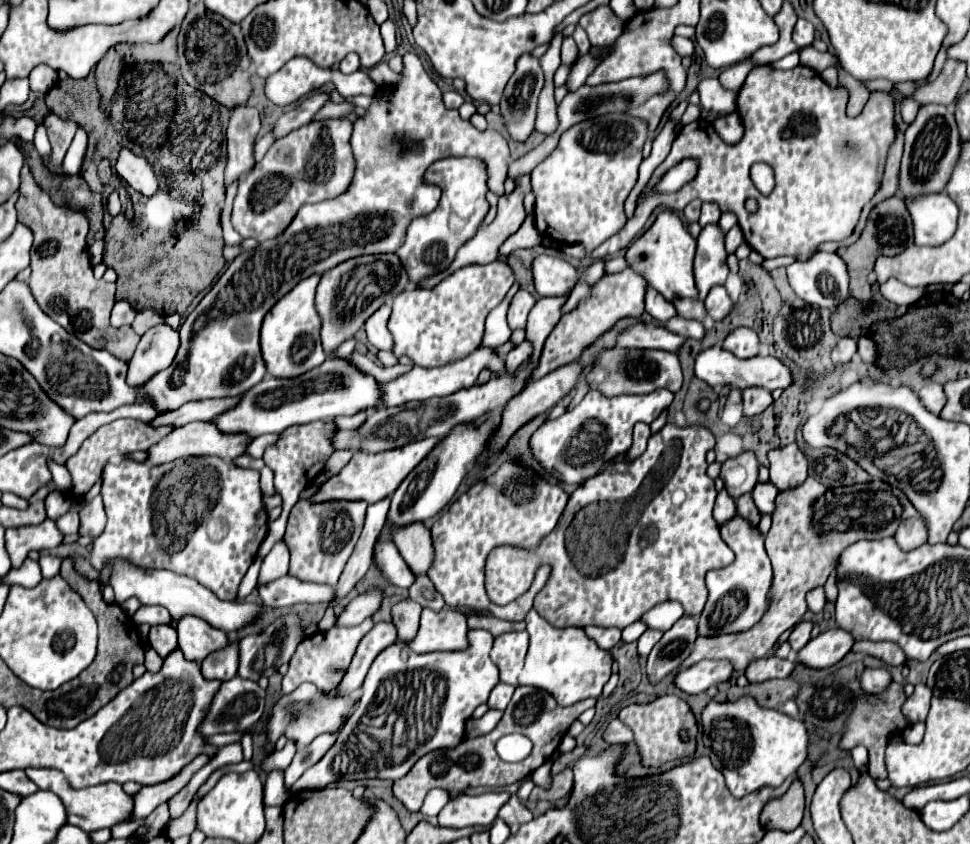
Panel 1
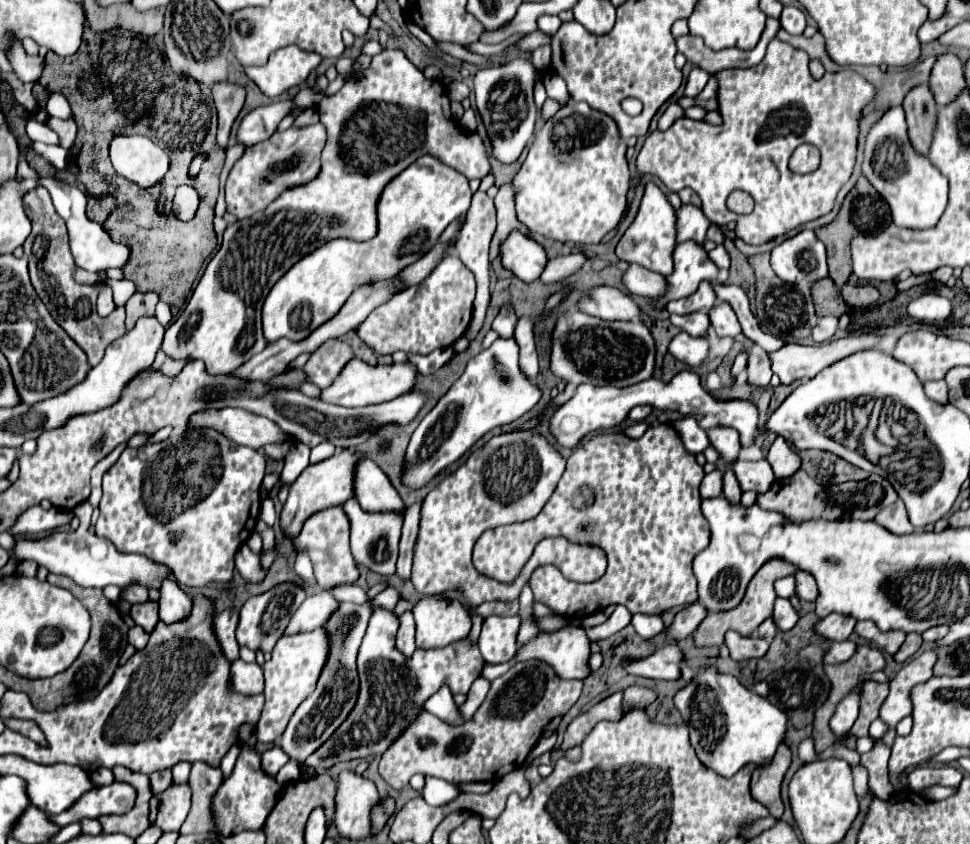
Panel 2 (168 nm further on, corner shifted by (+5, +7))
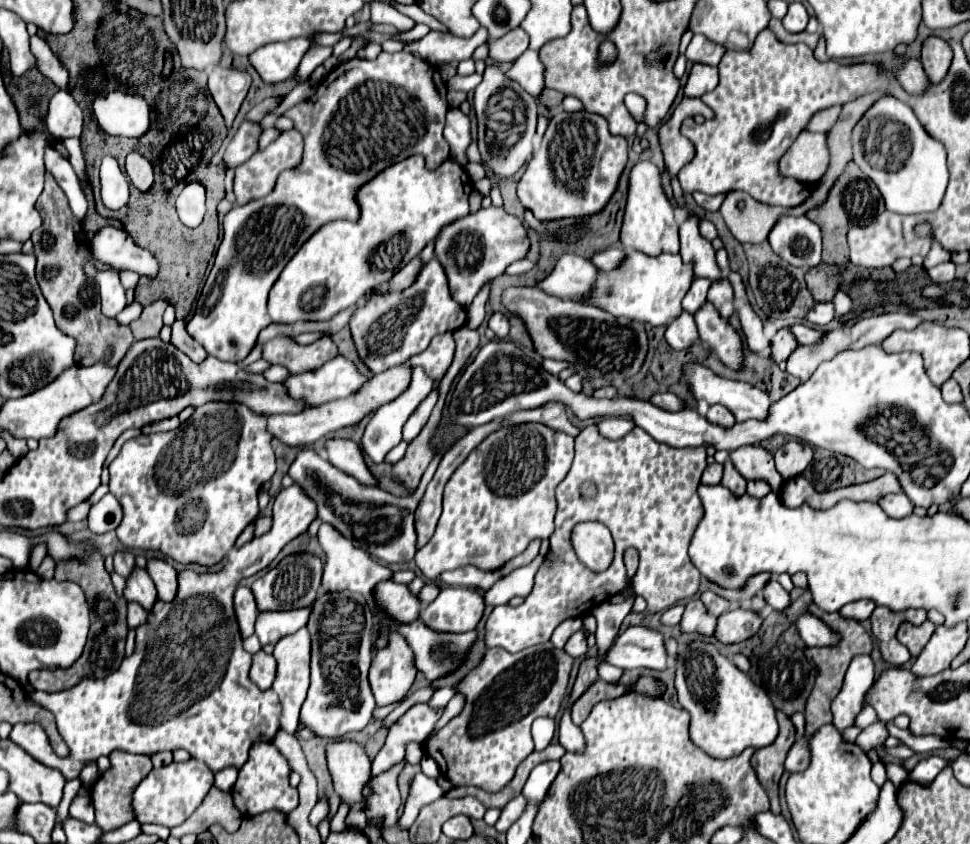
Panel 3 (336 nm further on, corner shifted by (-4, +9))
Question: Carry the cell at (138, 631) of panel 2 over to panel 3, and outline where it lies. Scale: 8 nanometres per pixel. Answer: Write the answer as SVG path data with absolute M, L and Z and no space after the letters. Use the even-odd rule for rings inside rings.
M128 604L128 626L132 630L136 630L140 624L146 624L146 618L148 618L148 612L140 606L140 604Z

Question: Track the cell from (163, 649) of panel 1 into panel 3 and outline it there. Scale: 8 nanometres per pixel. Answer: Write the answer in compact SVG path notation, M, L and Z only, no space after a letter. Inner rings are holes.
M136 568L136 570L132 572L132 576L126 580L124 598L126 598L128 602L140 604L146 612L152 610L152 604L156 604L158 592L156 592L156 586L152 584L152 578L148 576L146 570Z

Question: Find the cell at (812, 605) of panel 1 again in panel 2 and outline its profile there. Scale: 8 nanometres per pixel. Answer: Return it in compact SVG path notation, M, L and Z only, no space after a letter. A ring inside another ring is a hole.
M785 576L785 578L775 580L775 592L777 592L777 596L781 596L781 598L793 596L793 594L795 594L795 578L793 578L793 576Z

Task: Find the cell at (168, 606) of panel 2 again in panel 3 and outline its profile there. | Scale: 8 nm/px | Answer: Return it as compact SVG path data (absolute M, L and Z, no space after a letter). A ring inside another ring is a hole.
M150 560L148 562L148 574L156 584L158 598L172 602L176 600L176 586L178 586L178 572L172 564L164 560Z

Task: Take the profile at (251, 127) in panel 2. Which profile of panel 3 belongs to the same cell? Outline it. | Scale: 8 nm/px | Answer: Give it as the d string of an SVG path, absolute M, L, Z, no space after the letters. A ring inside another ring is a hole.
M244 120L226 148L226 154L224 154L226 168L236 168L236 166L244 164L258 150L260 134L262 134L260 122Z

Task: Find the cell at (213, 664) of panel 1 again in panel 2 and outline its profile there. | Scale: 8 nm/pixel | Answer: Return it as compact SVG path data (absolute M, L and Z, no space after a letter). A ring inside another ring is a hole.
M227 608L221 614L215 616L215 634L219 638L219 644L223 646L223 652L229 660L237 660L239 658L239 644L235 638L235 630L237 630L237 622L239 622L239 610L237 608Z

